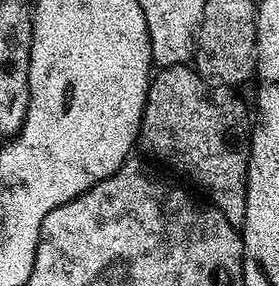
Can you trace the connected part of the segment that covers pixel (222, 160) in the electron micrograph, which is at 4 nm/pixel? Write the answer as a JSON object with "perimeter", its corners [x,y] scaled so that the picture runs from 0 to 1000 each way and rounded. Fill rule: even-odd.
{"perimeter":[[[677,224],[566,241],[545,262],[520,339],[498,510],[538,538],[538,556],[566,552],[570,563],[595,566],[613,591],[638,594],[656,619],[681,622],[760,720],[799,741],[814,783],[860,797],[875,790],[885,755],[900,385],[896,374],[892,385],[878,374],[875,350],[849,329],[860,325],[846,311],[753,287]]]}

